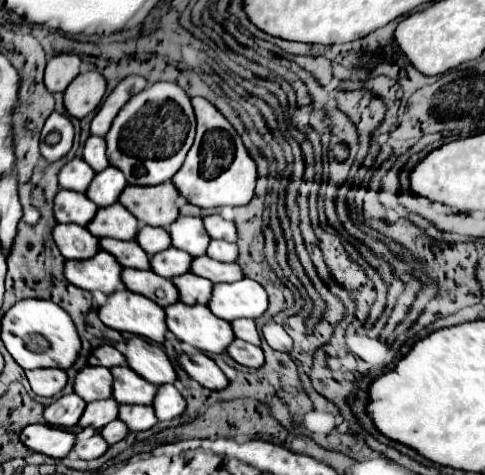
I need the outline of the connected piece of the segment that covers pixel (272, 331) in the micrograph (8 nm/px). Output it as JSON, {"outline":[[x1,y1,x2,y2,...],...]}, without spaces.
{"outline":[[268,323,262,327,262,337,268,341,268,345,276,351,284,351,284,353,290,353,292,347,294,347,294,341,292,337,284,331,282,325,278,323]]}

